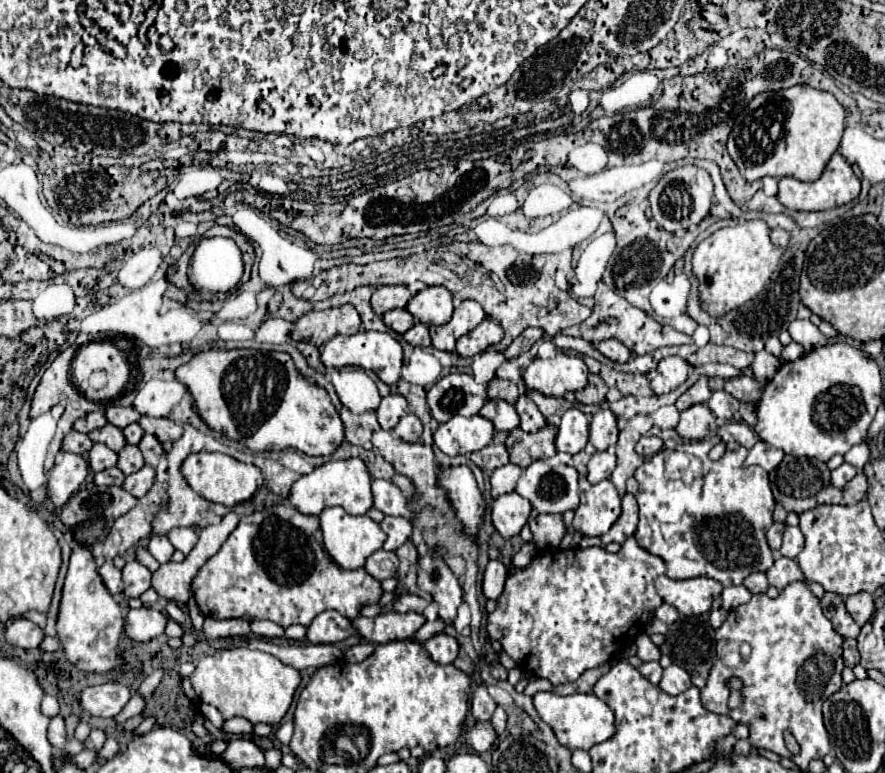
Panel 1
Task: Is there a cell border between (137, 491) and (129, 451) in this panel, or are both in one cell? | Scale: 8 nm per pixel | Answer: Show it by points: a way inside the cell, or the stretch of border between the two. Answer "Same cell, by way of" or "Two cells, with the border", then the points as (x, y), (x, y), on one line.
Two cells, with the border (126, 475), (133, 474), (133, 472), (138, 472), (139, 470), (141, 470), (141, 468), (143, 468), (143, 466), (146, 465)

